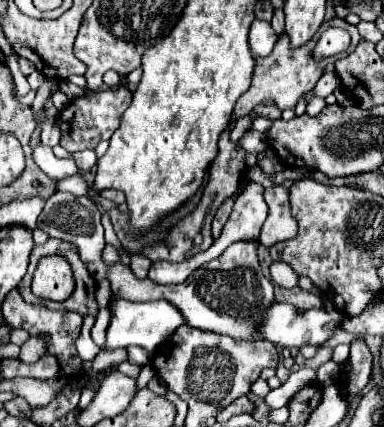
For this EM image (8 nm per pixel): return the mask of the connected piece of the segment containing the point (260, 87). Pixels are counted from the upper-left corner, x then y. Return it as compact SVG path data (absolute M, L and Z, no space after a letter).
M343 18L325 20L323 26L319 26L319 30L315 32L315 36L311 38L311 42L307 42L307 44L303 44L303 46L299 46L299 48L293 48L291 42L289 42L289 38L287 38L287 34L281 34L279 40L277 40L277 44L275 44L275 48L273 48L273 52L271 52L269 56L265 56L265 58L255 58L255 72L253 72L251 88L237 100L237 104L235 104L235 116L237 116L237 118L247 116L247 114L251 112L251 108L257 106L257 104L263 102L263 100L273 100L279 110L295 108L297 102L299 102L299 98L301 98L307 90L313 90L313 88L315 88L315 84L317 84L317 80L321 78L321 74L325 72L327 64L329 64L329 62L337 62L337 60L343 56L343 54L339 54L339 56L333 56L333 58L327 58L327 60L321 60L321 62L311 60L311 50L313 50L313 46L315 46L315 42L319 40L319 36L321 36L329 26L345 28L345 30L351 34L351 46L349 46L343 54L351 54L351 52L357 48L357 44L361 42L359 30L357 30L355 26L351 26L349 22L345 22Z

